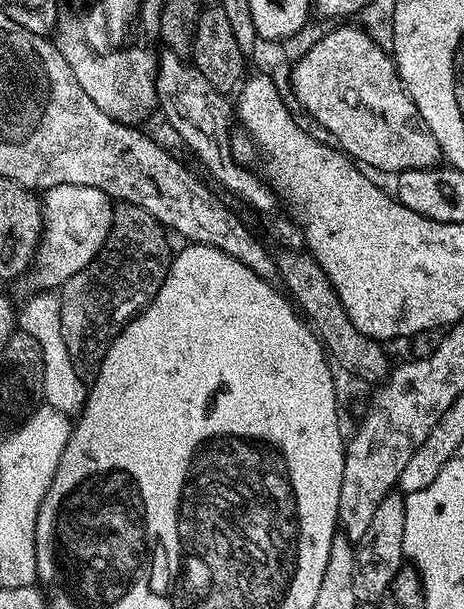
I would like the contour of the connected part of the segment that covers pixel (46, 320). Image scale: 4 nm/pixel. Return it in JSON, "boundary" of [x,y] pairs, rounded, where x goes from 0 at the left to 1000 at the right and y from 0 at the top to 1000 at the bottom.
{"boundary":[[[78,478],[63,488],[69,489],[52,502],[41,502],[39,540],[41,545],[63,547],[67,553],[82,557],[91,570],[93,663],[149,681],[170,681],[181,677],[181,663],[190,658],[192,634],[164,604],[151,576],[142,576],[142,557],[134,557],[134,504],[127,486],[112,478]]]}

